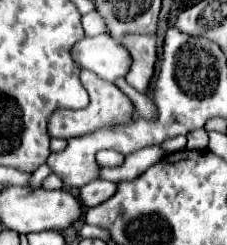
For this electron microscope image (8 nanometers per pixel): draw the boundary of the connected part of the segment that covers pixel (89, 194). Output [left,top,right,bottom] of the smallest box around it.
[79,178,117,208]

